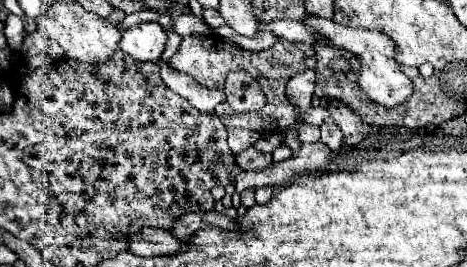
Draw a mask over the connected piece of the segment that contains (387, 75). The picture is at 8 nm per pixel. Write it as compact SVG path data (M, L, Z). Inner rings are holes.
M308 16L304 20L304 24L310 26L312 30L320 32L334 46L350 50L350 52L354 52L362 60L362 68L360 68L360 74L358 74L358 84L366 92L368 100L372 100L372 102L376 102L376 104L380 104L380 106L390 110L394 106L404 104L412 96L412 92L414 92L412 80L400 70L400 64L394 58L396 46L394 46L394 40L390 40L390 36L382 34L380 30L346 28L342 24L336 24L334 20L324 20L324 18L314 18L314 16Z

